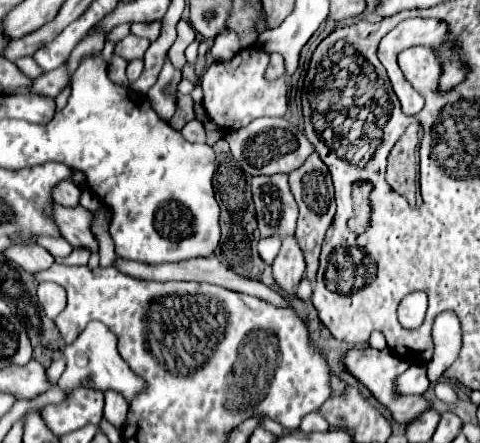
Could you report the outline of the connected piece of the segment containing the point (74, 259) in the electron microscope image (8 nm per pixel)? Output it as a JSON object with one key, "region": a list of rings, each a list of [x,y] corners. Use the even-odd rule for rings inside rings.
{"region":[[[75,248],[67,258],[63,258],[61,262],[67,262],[69,266],[73,264],[87,264],[89,262],[89,256],[91,256],[91,250],[89,248]]]}

